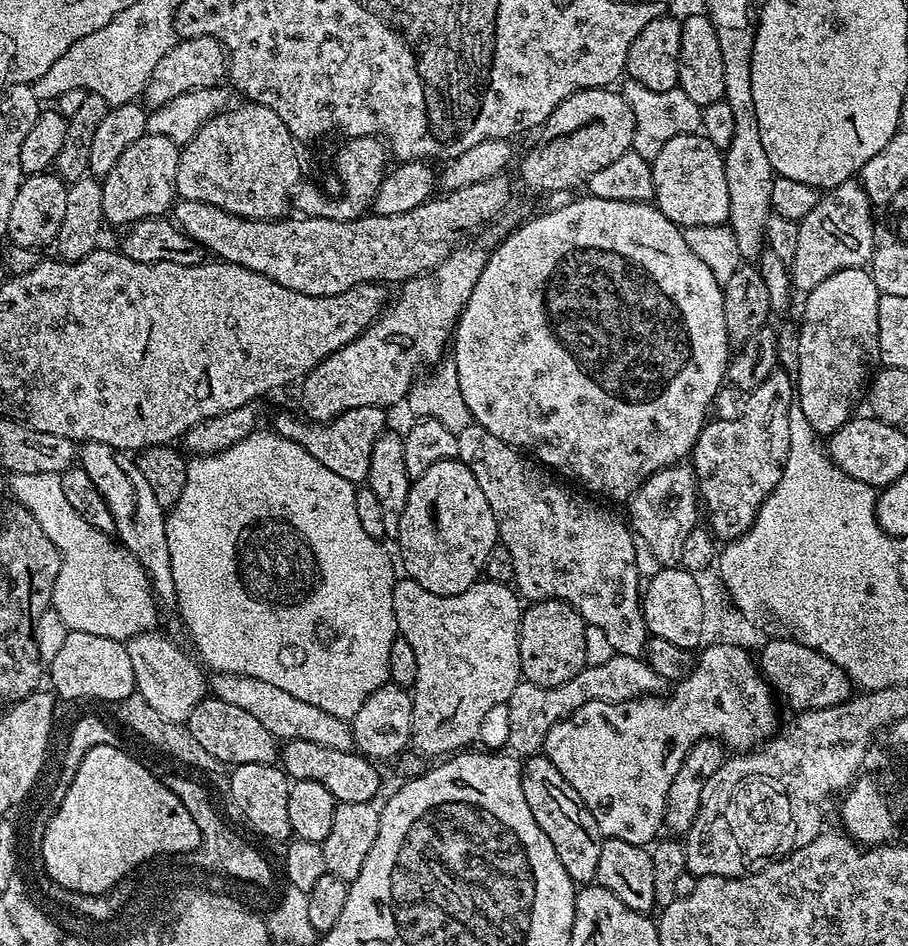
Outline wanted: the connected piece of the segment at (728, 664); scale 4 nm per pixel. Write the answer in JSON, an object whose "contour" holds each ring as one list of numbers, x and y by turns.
{"contour":[[734,645,705,647,693,663,692,673,673,688,676,689,665,696,645,694,637,700,617,704,586,702,586,706,574,710,574,714,555,724,546,734,543,755,548,756,550,762,558,766,558,774,574,786,586,810,590,810,594,822,598,822,601,837,641,846,651,845,662,832,666,790,670,790,678,766,682,766,686,754,699,740,715,738,729,749,751,750,759,748,778,732,777,697,768,681,760,675,753,653,745,648]]}

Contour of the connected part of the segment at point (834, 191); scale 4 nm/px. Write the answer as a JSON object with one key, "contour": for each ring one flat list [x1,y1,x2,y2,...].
{"contour":[[856,178,829,188,821,195,814,210,798,221,798,247,790,265,791,284,797,293,807,294,818,282,826,282,830,274,838,274,838,270,863,268,869,263,878,247,872,212,874,206]]}

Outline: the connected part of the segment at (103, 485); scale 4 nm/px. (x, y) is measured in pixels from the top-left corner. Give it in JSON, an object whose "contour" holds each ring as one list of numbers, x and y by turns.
{"contour":[[85,441,77,449,77,463,92,480,102,500,107,504,114,522,117,541,142,566,148,576,153,597,157,605,175,605,176,587,170,566,169,542,166,540,165,522,167,515,154,495,150,482,140,468,130,466,126,470,118,460,117,451,105,443]]}

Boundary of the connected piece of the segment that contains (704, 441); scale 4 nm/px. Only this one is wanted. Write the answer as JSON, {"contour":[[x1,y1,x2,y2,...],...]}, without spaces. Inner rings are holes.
{"contour":[[775,370,756,389,747,393,744,409,733,420,709,419,698,434,690,453,690,467,695,473,702,508,708,511,707,527,720,542,736,540,754,522,766,497,778,486,784,473,786,454,790,450,790,402,794,398,794,382,784,371]]}

